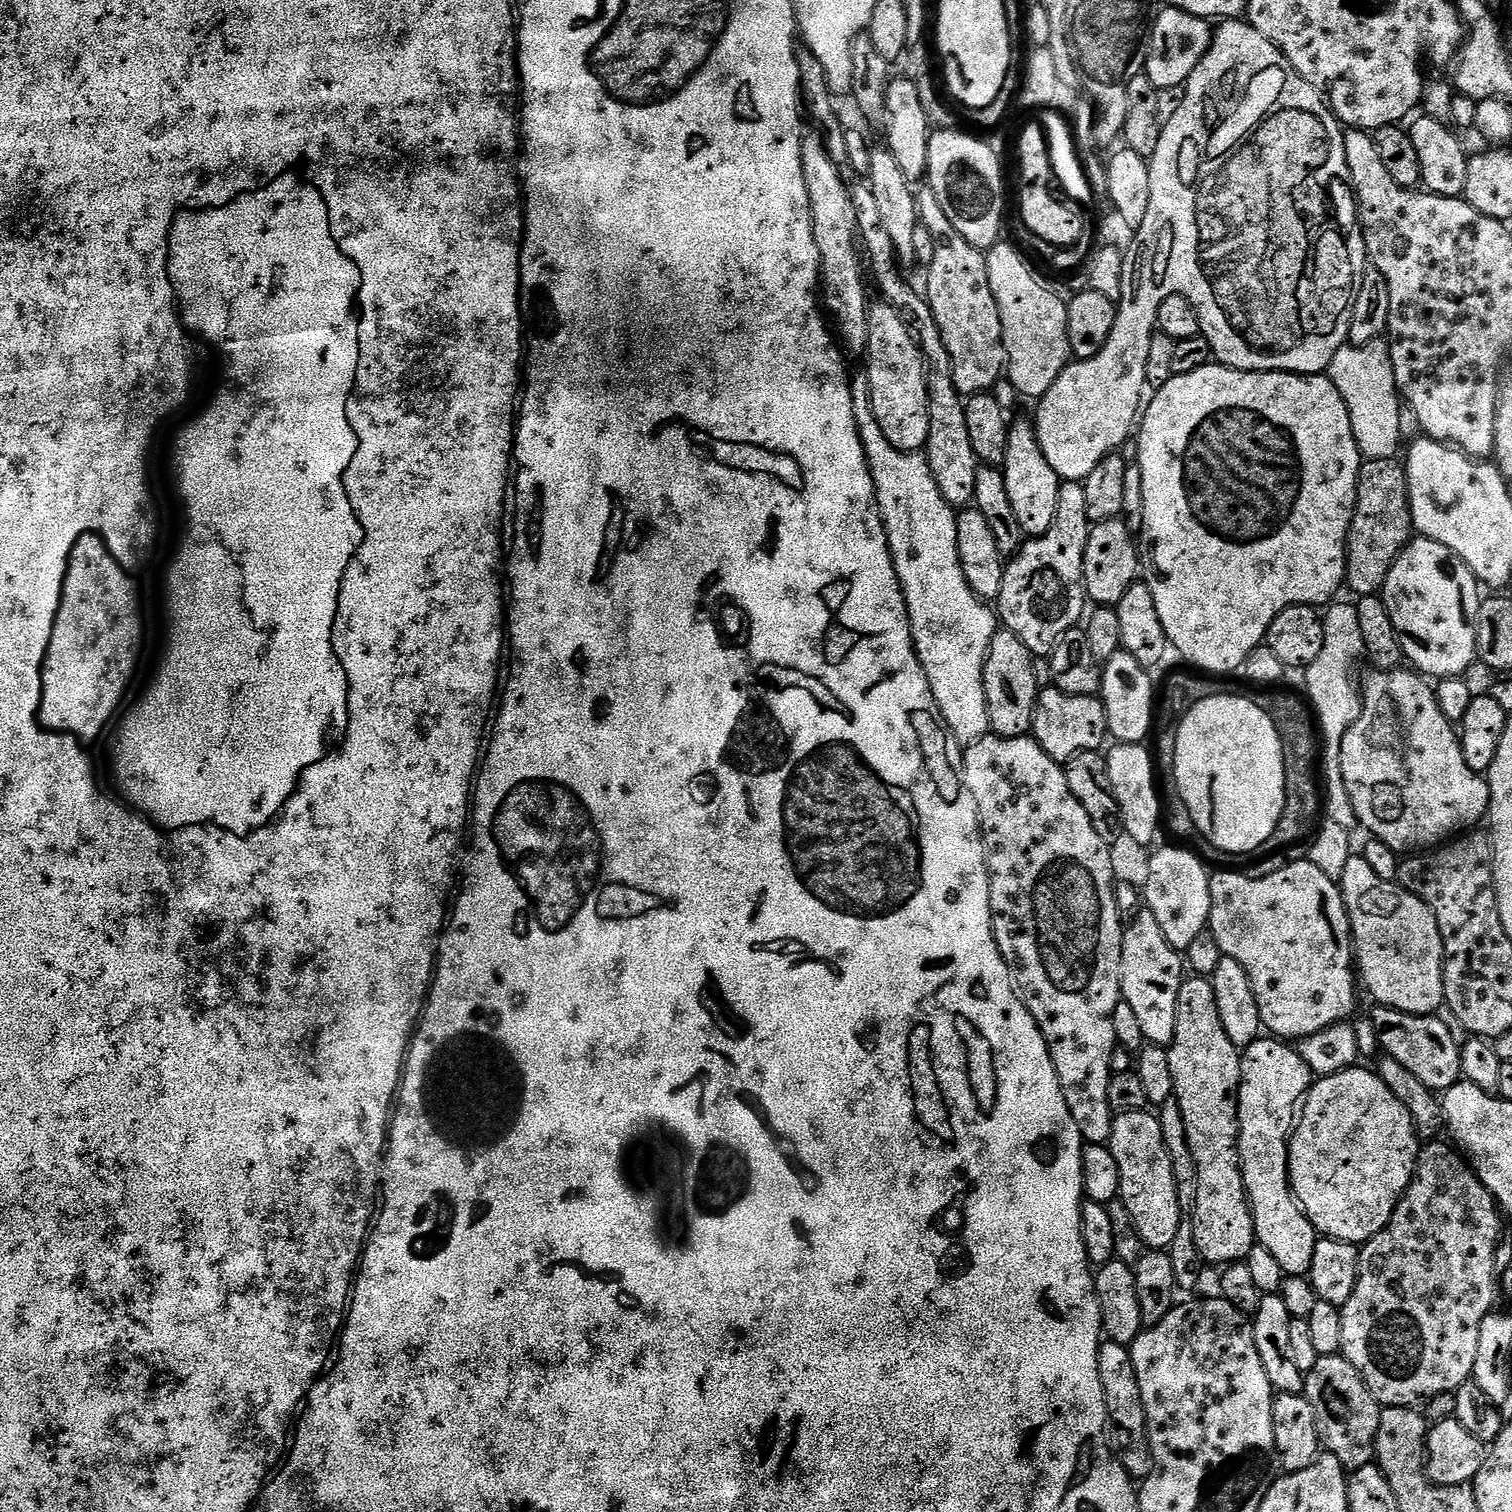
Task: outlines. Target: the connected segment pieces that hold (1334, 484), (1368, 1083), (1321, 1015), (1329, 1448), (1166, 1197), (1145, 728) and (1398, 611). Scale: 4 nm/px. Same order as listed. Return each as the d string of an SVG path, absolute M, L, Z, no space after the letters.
M1219 362L1202 366L1190 374L1173 375L1170 378L1170 382L1166 382L1166 386L1155 389L1153 396L1156 397L1149 404L1147 401L1146 407L1142 412L1142 419L1138 424L1138 436L1140 432L1140 459L1138 459L1138 465L1141 468L1142 498L1144 499L1144 512L1142 515L1144 525L1141 526L1140 532L1138 528L1138 551L1140 554L1142 580L1143 583L1150 586L1150 594L1154 594L1154 606L1158 609L1158 618L1162 618L1162 630L1166 630L1169 644L1178 646L1181 657L1187 663L1189 660L1190 663L1197 664L1201 668L1197 669L1204 674L1212 674L1208 672L1235 673L1242 666L1242 662L1246 662L1246 654L1250 654L1250 650L1261 647L1267 641L1270 626L1274 622L1274 618L1278 618L1278 614L1282 614L1282 610L1299 604L1307 604L1309 606L1327 605L1336 596L1334 595L1335 592L1340 587L1342 589L1345 587L1344 571L1348 561L1348 531L1350 530L1350 522L1356 505L1356 487L1358 486L1358 474L1362 463L1358 442L1354 442L1354 430L1350 426L1348 407L1346 402L1342 402L1342 394L1338 394L1334 382L1329 380L1327 375L1302 376L1291 372L1240 372L1237 368L1226 368Z
M1353 1066L1329 1076L1319 1077L1313 1083L1312 1087L1308 1089L1308 1095L1302 1101L1298 1119L1295 1121L1288 1142L1288 1181L1292 1183L1292 1195L1296 1197L1300 1207L1304 1209L1308 1220L1316 1227L1317 1233L1321 1237L1350 1242L1357 1246L1367 1244L1390 1222L1398 1202L1403 1198L1405 1190L1410 1186L1412 1175L1416 1172L1416 1157L1420 1155L1421 1150L1416 1128L1412 1124L1412 1119L1406 1110L1406 1106L1402 1106L1402 1102L1398 1102L1398 1098L1394 1098L1392 1091L1380 1081L1380 1077L1376 1075L1375 1071L1368 1069L1367 1072L1366 1069L1360 1067Z
M1301 858L1301 860L1294 861L1293 864L1286 865L1285 868L1278 869L1277 872L1270 873L1269 876L1256 876L1253 878L1253 880L1251 880L1251 878L1248 876L1243 876L1243 874L1240 872L1213 871L1210 876L1210 918L1208 919L1207 931L1211 932L1212 937L1214 938L1214 942L1218 942L1221 953L1223 953L1223 955L1229 956L1230 958L1234 958L1234 962L1238 962L1238 966L1242 966L1242 970L1246 970L1246 978L1250 978L1250 986L1254 990L1254 998L1258 1002L1258 1014L1260 1015L1260 1023L1265 1029L1267 1029L1267 1031L1268 1028L1270 1031L1272 1031L1269 1033L1271 1033L1273 1037L1279 1038L1285 1042L1299 1042L1304 1040L1305 1037L1309 1036L1310 1034L1316 1034L1322 1030L1326 1030L1330 1026L1334 1026L1335 1024L1347 1021L1349 1017L1353 1015L1351 1012L1356 1008L1356 984L1358 988L1358 980L1354 975L1354 945L1352 942L1352 927L1348 921L1348 911L1344 909L1344 899L1340 893L1339 883L1328 878L1326 874L1324 874L1322 870L1318 868L1318 866L1312 864L1309 859Z
M1342 1354L1320 1356L1314 1370L1304 1377L1302 1395L1314 1406L1314 1418L1323 1451L1334 1454L1346 1470L1373 1463L1381 1405L1370 1394L1366 1382Z
M1151 1111L1121 1112L1112 1121L1112 1137L1107 1146L1118 1162L1120 1194L1118 1199L1130 1210L1130 1218L1140 1240L1148 1250L1172 1247L1182 1219L1174 1170L1166 1142L1162 1138L1159 1115Z
M1123 650L1114 654L1114 658L1106 661L1102 667L1104 677L1099 699L1104 701L1109 737L1122 744L1144 744L1154 728L1154 705L1158 700L1158 692L1152 689L1155 688L1154 681L1148 669Z
M1423 538L1409 540L1390 566L1382 599L1394 622L1394 630L1400 635L1400 645L1407 663L1412 663L1413 665L1409 665L1417 673L1428 678L1460 678L1472 663L1477 663L1476 615L1480 609L1482 588L1476 575L1466 566L1466 562L1462 562L1462 558L1442 546L1442 542Z

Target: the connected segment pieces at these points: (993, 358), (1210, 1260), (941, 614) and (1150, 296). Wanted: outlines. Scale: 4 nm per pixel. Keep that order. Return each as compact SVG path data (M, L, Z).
M937 218L930 224L932 235L936 238L934 262L927 265L928 292L926 299L934 314L934 322L938 322L938 330L942 330L942 342L946 342L946 350L952 359L954 384L961 397L977 396L979 392L991 393L1006 372L1008 355L1002 342L1002 322L998 318L998 302L994 302L994 294L990 290L988 277L988 258L981 249L970 246L966 238L954 230L951 222Z
M1193 975L1191 978L1185 979L1184 985L1178 990L1178 1014L1174 1022L1174 1038L1172 1043L1167 1045L1168 1057L1170 1058L1170 1074L1174 1078L1173 1097L1178 1102L1178 1106L1182 1110L1182 1118L1186 1126L1186 1138L1190 1146L1190 1154L1196 1163L1196 1173L1198 1174L1198 1182L1196 1183L1196 1201L1190 1213L1192 1221L1192 1229L1194 1230L1194 1246L1198 1246L1198 1254L1205 1265L1220 1264L1219 1266L1227 1266L1229 1264L1239 1264L1247 1261L1250 1250L1257 1244L1256 1227L1254 1226L1254 1218L1252 1217L1252 1205L1248 1199L1248 1191L1244 1185L1242 1178L1242 1170L1240 1169L1240 1149L1238 1141L1240 1138L1240 1124L1238 1122L1238 1098L1240 1097L1240 1053L1241 1049L1234 1046L1234 1042L1230 1042L1226 1030L1222 1027L1222 1017L1218 1014L1218 1001L1214 999L1214 986L1211 979L1203 976Z
M857 403L856 423L860 425L860 441L864 443L864 453L868 458L868 468L872 471L872 477L874 478L874 484L876 486L876 500L880 503L880 514L884 517L884 527L888 534L888 545L892 550L892 561L896 566L896 573L898 574L900 585L902 586L904 597L906 598L908 617L912 623L912 637L916 643L916 653L922 662L922 666L926 670L926 676L932 686L932 693L938 702L942 718L948 724L949 732L956 737L961 745L967 746L973 744L975 740L980 740L983 736L989 735L990 732L988 726L988 707L986 706L986 690L984 689L984 663L988 657L990 642L998 630L997 613L993 611L993 609L991 612L991 610L988 609L991 607L974 594L974 590L962 570L962 562L958 558L958 526L956 525L958 512L957 509L946 502L946 498L942 498L942 490L938 488L938 482L934 482L934 474L928 465L927 455L917 454L916 452L901 452L896 449L880 432L879 424L872 414L871 403Z
M1140 236L1138 246L1140 252L1140 281L1136 284L1136 297L1132 300L1129 308L1117 307L1116 317L1112 323L1110 334L1106 342L1088 360L1073 359L1058 374L1058 382L1046 390L1044 396L1039 397L1034 415L1038 442L1042 446L1042 454L1046 454L1046 462L1054 466L1056 473L1064 482L1082 482L1112 452L1123 449L1128 435L1133 435L1138 424L1138 417L1142 412L1142 400L1140 395L1146 392L1144 379L1144 366L1139 359L1132 360L1132 332L1140 332L1143 328L1152 330L1156 328L1156 315L1158 306L1167 296L1180 296L1180 288L1172 288L1172 280L1164 280L1164 272L1156 272L1156 240L1148 240Z

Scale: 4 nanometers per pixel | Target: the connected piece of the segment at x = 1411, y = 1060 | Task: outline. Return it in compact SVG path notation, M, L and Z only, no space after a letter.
M1373 1007L1370 1013L1372 1025L1376 1028L1376 1037L1380 1040L1383 1055L1394 1058L1401 1066L1406 1066L1418 1082L1425 1084L1437 1094L1443 1094L1461 1079L1460 1045L1447 1032L1443 1022L1431 1016L1411 1016L1405 1012L1396 1012L1393 1008Z

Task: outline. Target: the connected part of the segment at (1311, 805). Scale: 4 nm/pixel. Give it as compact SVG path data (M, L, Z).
M1280 692L1272 700L1270 715L1280 735L1284 751L1284 785L1286 786L1286 802L1282 810L1282 818L1268 839L1267 847L1284 848L1287 844L1296 844L1304 835L1317 827L1316 815L1322 812L1322 792L1316 789L1318 780L1318 732L1314 727L1314 716L1309 705L1296 696L1287 696Z

